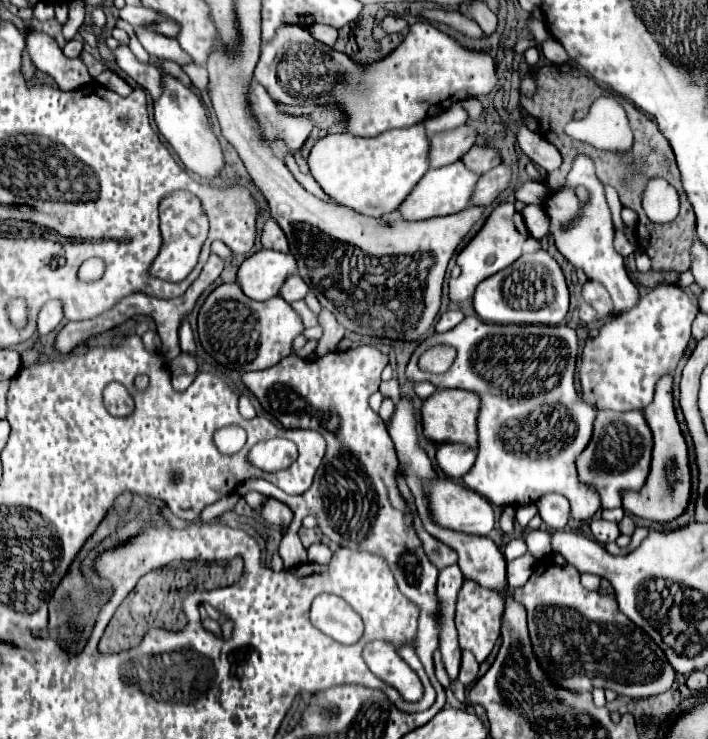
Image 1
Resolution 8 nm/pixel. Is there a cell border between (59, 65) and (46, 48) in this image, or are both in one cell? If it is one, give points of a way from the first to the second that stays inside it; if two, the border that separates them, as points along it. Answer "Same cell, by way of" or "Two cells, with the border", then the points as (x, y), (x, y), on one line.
Same cell, by way of (53, 57)

